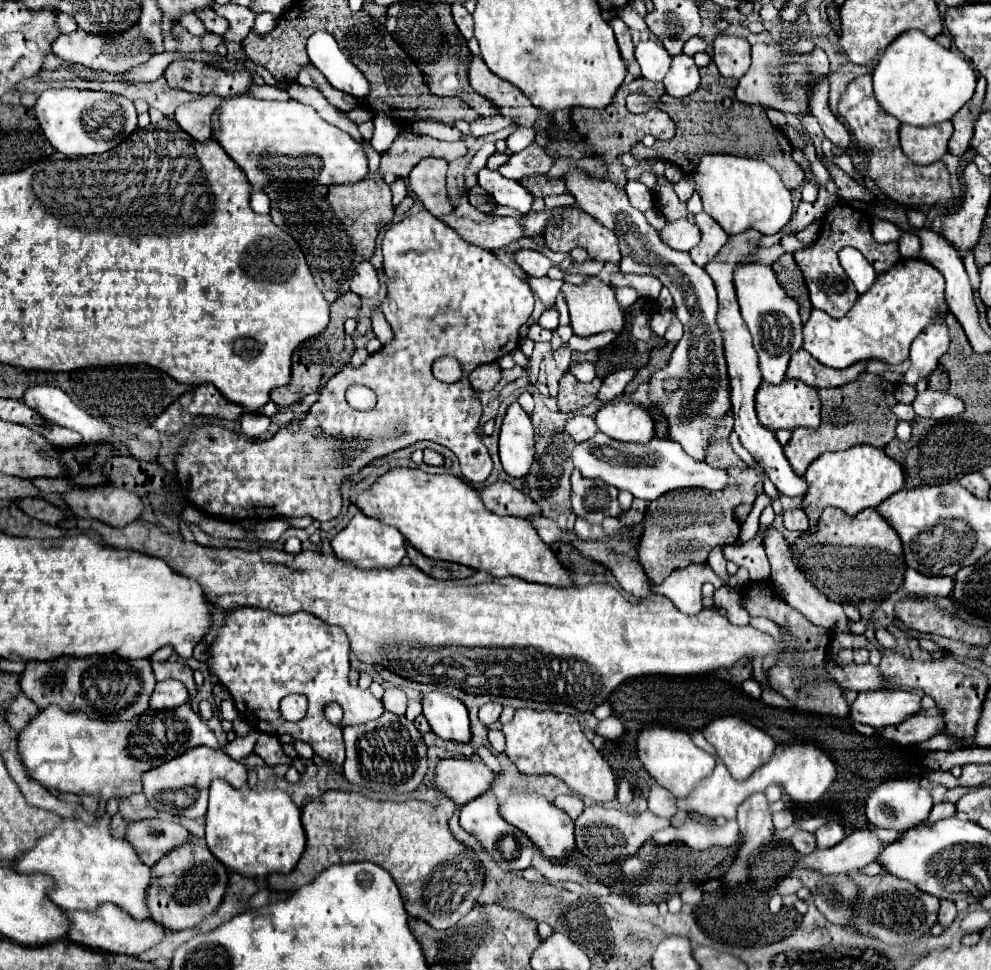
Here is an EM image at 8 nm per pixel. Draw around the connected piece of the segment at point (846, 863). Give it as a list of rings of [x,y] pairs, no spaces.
[[[856,830],[840,844],[804,856],[802,864],[822,874],[848,874],[876,862],[880,850],[884,850],[884,842],[872,830]]]

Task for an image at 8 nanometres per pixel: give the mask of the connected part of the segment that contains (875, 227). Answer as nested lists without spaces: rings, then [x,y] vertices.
[[[874,216],[872,218],[872,234],[874,234],[876,242],[890,242],[890,240],[900,238],[900,228],[890,224],[888,220],[882,220],[882,218]]]

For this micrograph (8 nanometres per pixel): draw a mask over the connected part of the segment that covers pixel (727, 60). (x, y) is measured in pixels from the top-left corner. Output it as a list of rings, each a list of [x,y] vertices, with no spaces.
[[[718,34],[712,42],[714,64],[726,78],[742,78],[750,68],[750,44],[744,38]]]

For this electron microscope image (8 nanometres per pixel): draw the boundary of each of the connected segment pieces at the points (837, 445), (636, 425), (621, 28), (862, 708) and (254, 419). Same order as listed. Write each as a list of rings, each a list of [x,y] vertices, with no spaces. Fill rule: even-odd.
[[[864,372],[860,374],[860,378],[856,378],[856,382],[844,384],[840,388],[822,388],[818,390],[820,400],[828,400],[822,402],[822,424],[818,430],[810,430],[810,428],[796,428],[792,432],[790,442],[784,446],[784,454],[790,462],[790,466],[794,468],[794,472],[798,476],[804,476],[808,464],[812,460],[816,460],[822,452],[828,450],[848,450],[856,444],[870,444],[876,448],[884,448],[894,436],[896,436],[896,424],[898,418],[892,412],[896,398],[894,398],[894,390],[896,386],[892,382],[884,382],[884,378]],[[878,386],[890,386],[890,394],[884,392]]]
[[[624,400],[604,406],[596,414],[596,424],[600,432],[618,442],[644,444],[654,438],[654,422],[646,408],[634,406]]]
[[[614,18],[610,22],[614,34],[616,34],[616,42],[618,42],[618,48],[620,48],[620,54],[622,54],[622,60],[626,62],[626,66],[630,62],[634,62],[634,44],[632,44],[632,38],[630,38],[630,30],[628,26],[620,20],[620,18]]]
[[[878,690],[860,692],[850,708],[856,722],[872,728],[886,728],[900,724],[920,712],[922,696],[908,690]]]
[[[246,412],[244,414],[244,420],[240,422],[240,428],[246,436],[252,436],[252,438],[260,438],[264,432],[268,432],[270,428],[270,418],[264,416],[264,414],[250,414]]]

